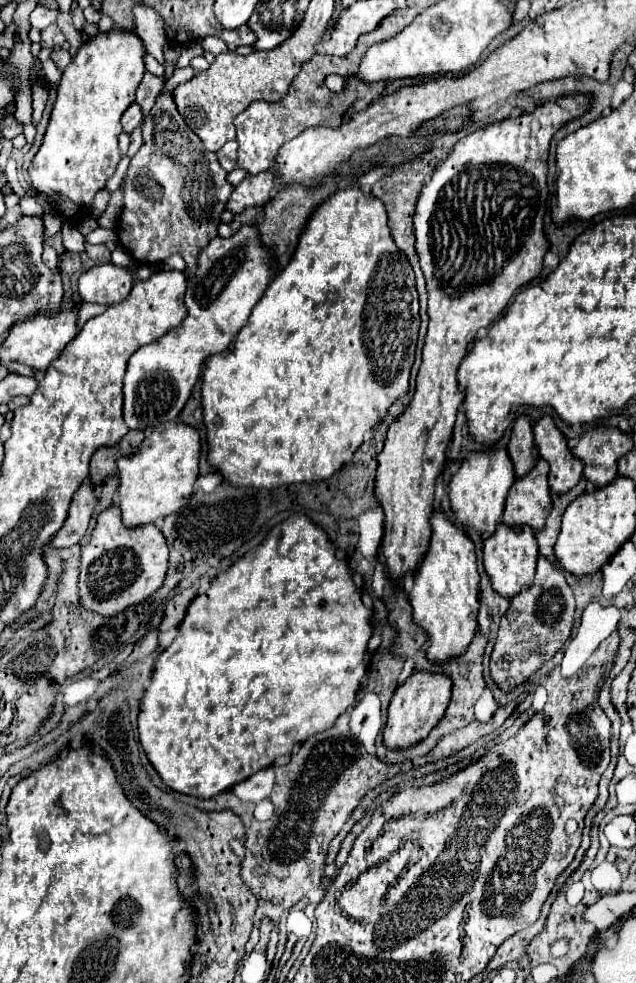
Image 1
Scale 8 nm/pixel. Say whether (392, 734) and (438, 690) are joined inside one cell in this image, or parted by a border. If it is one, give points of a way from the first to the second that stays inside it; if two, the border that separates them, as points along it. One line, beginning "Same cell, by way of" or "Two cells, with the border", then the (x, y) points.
Same cell, by way of (431, 693)

